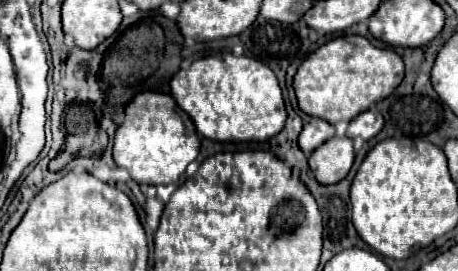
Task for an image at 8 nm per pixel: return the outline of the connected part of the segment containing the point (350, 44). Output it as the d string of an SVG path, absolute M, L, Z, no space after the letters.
M347 34L347 36L339 36L339 38L323 44L321 48L317 48L313 54L307 56L295 74L293 88L295 88L301 112L327 120L329 124L337 124L339 120L345 120L345 122L353 120L355 116L359 116L361 112L365 112L379 100L391 96L391 92L395 92L395 88L401 84L401 80L403 80L403 60L395 50L377 48L359 34Z

